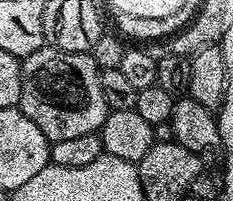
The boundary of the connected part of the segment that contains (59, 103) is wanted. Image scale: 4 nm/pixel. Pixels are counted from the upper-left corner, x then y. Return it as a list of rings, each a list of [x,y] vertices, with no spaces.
[[[46,44],[39,52],[23,59],[21,67],[23,96],[19,108],[43,131],[50,143],[76,140],[78,136],[100,131],[110,109],[103,100],[101,71],[97,69],[92,53],[63,52]]]

